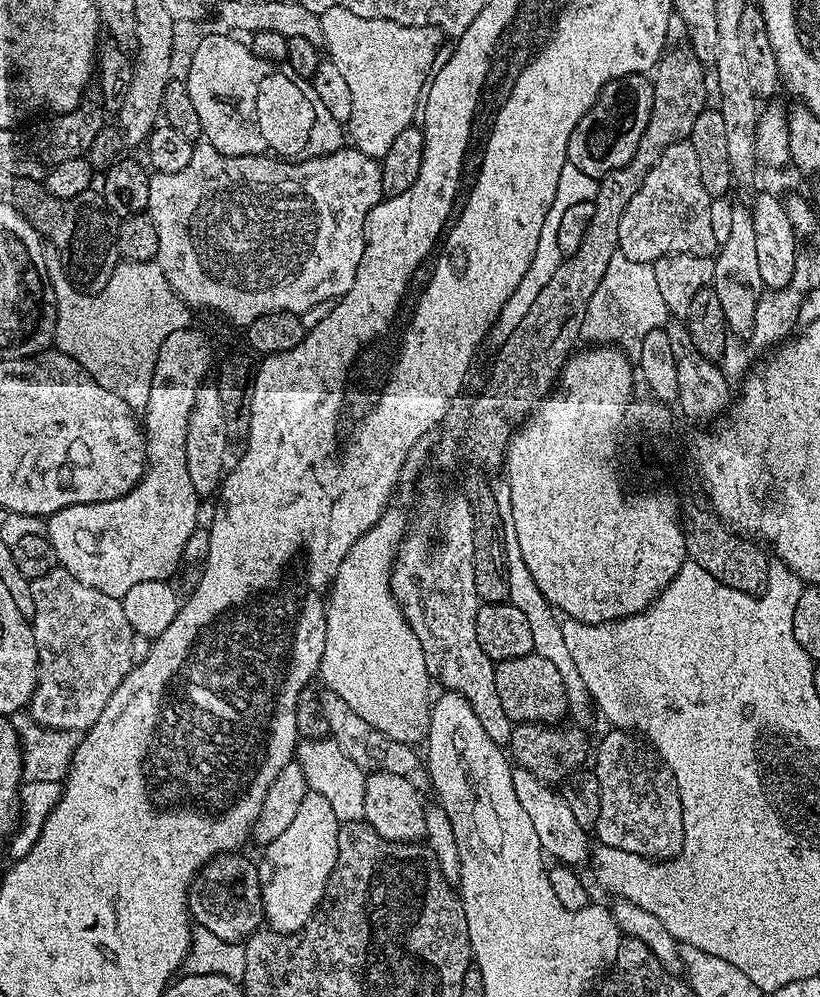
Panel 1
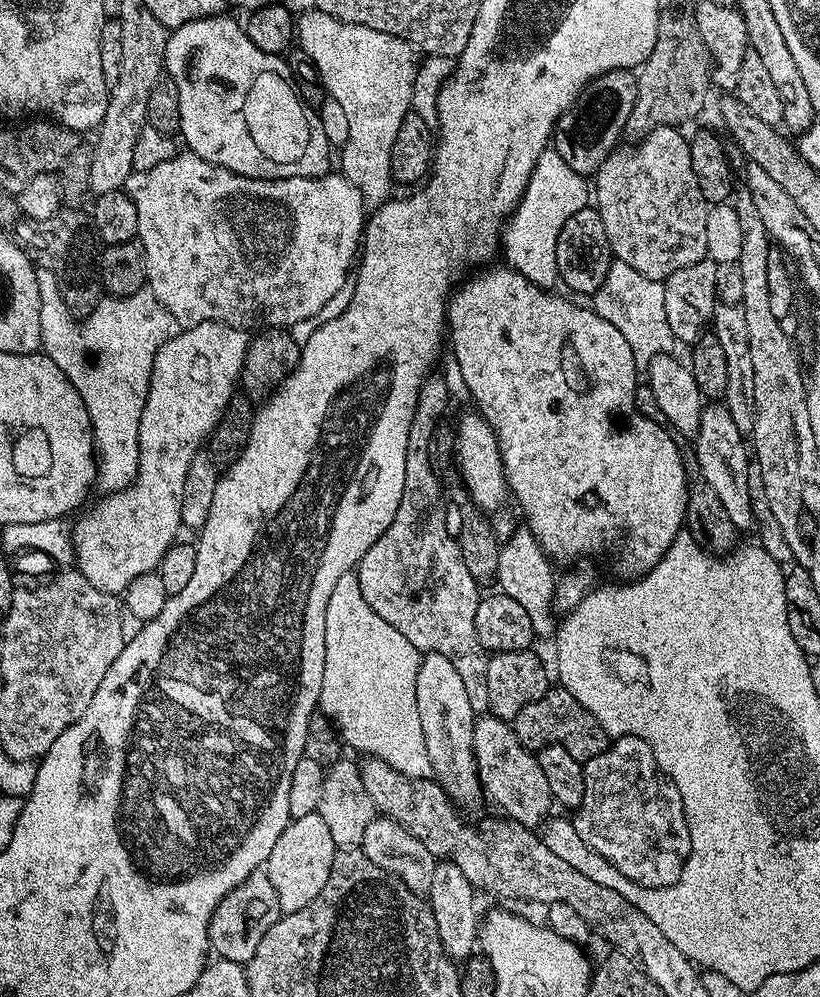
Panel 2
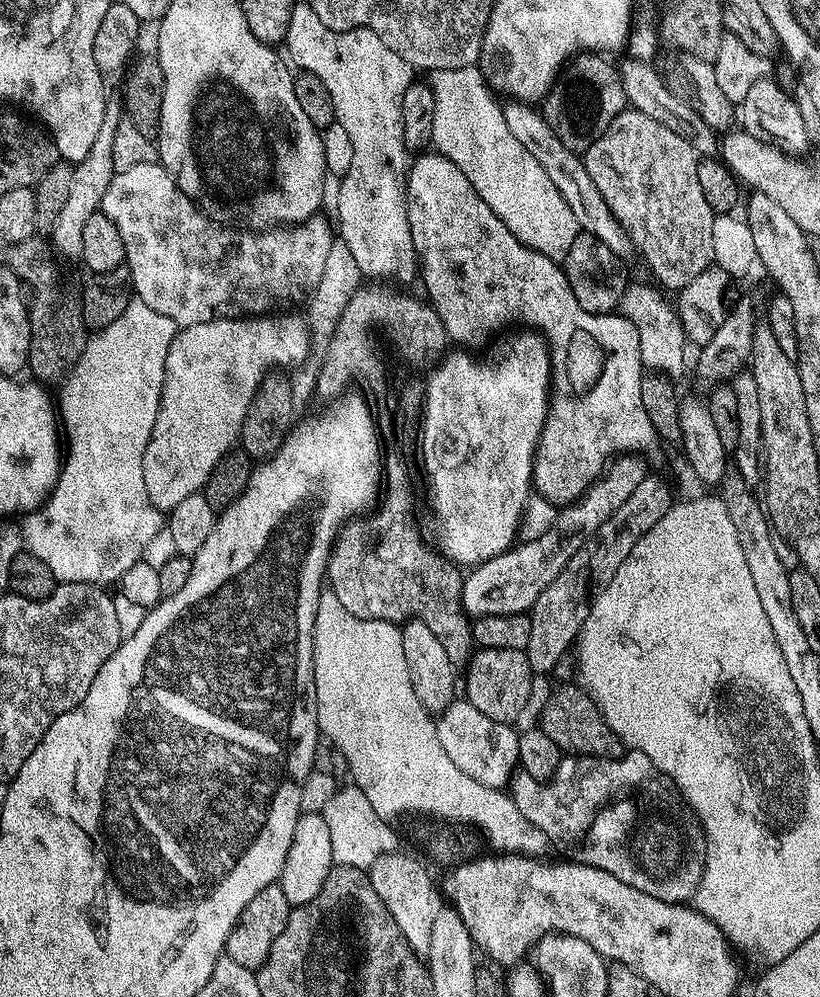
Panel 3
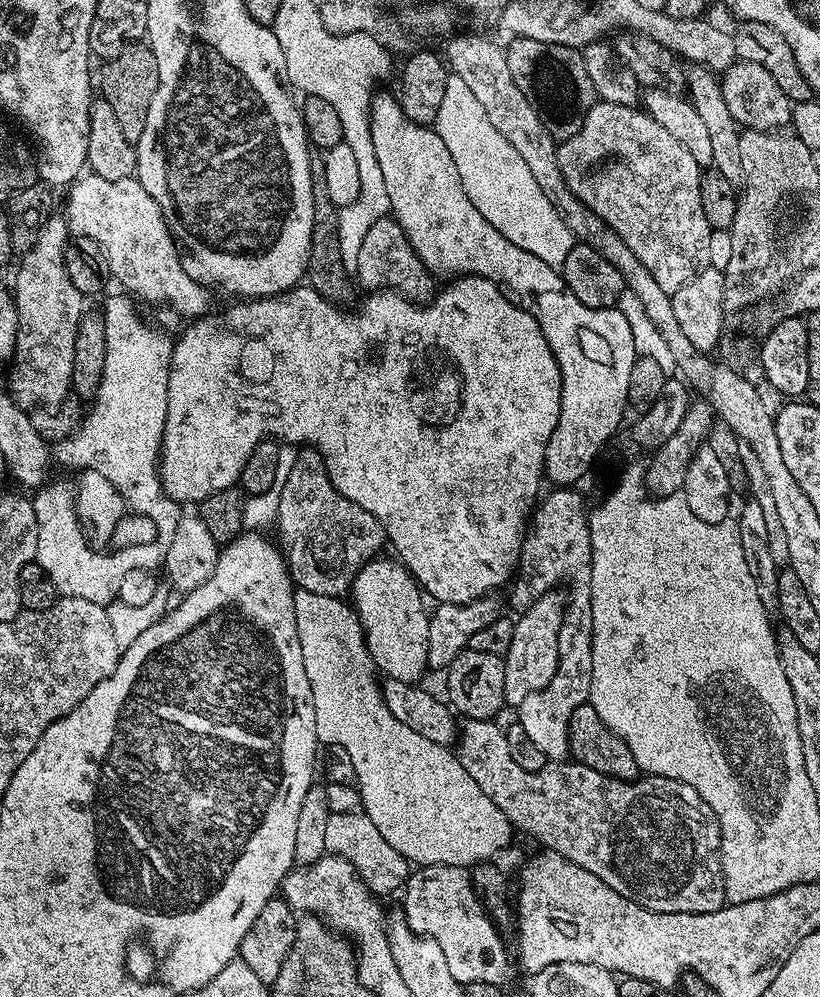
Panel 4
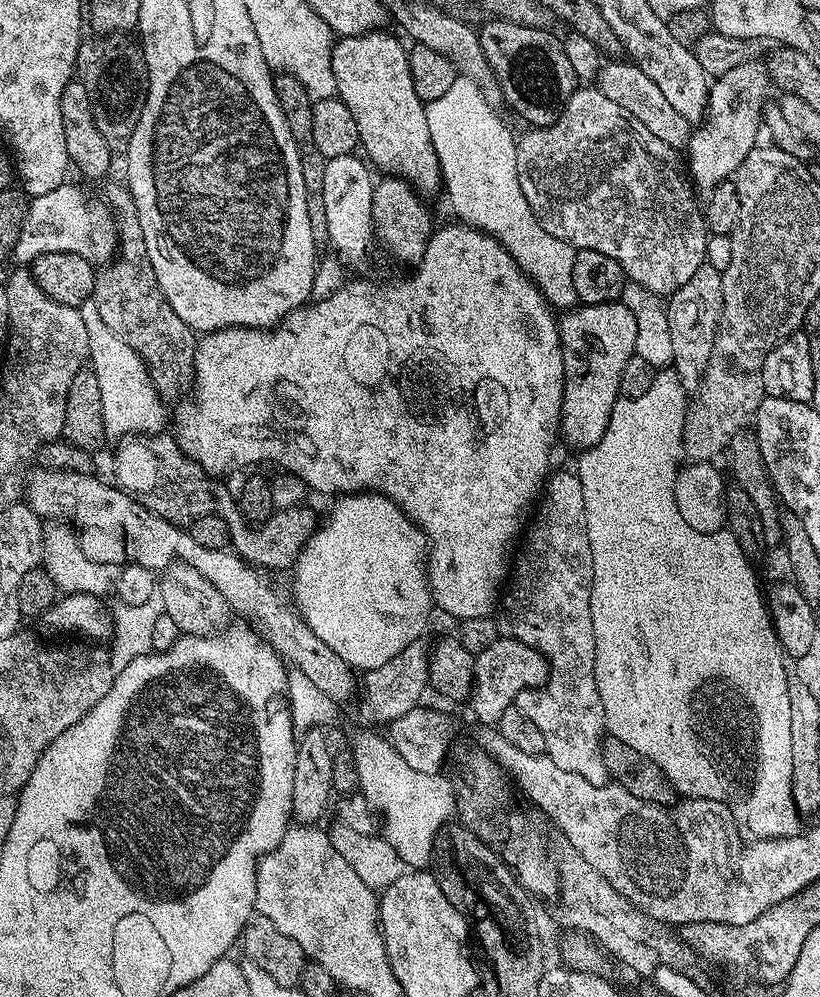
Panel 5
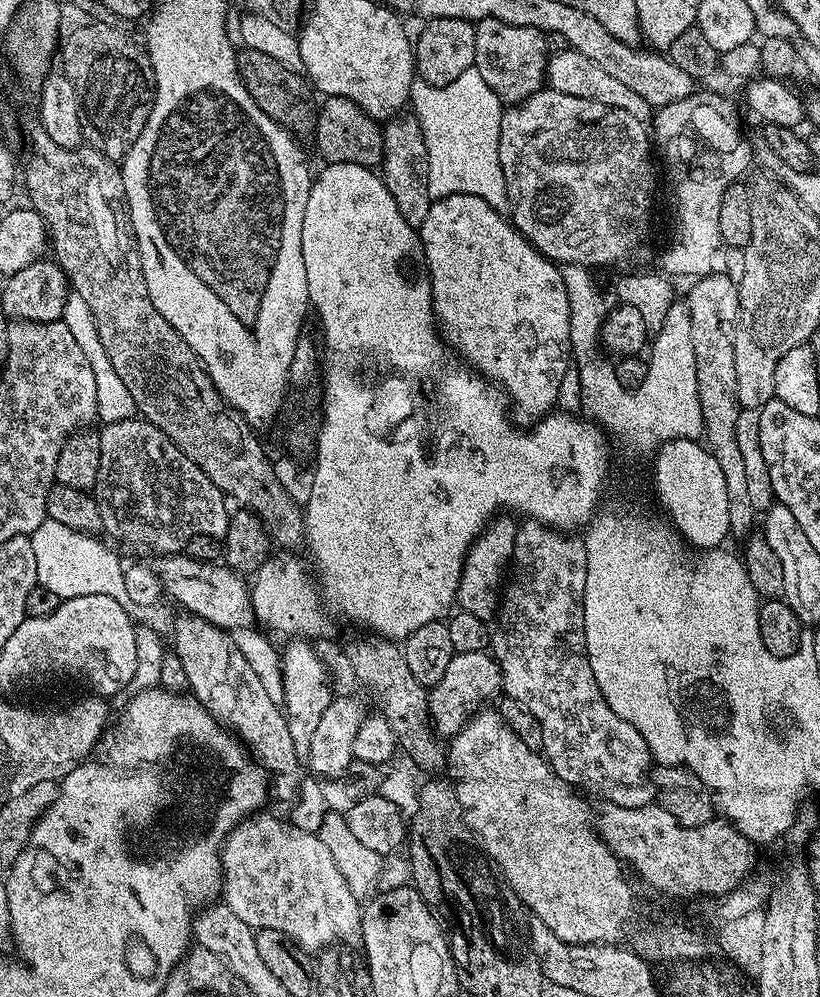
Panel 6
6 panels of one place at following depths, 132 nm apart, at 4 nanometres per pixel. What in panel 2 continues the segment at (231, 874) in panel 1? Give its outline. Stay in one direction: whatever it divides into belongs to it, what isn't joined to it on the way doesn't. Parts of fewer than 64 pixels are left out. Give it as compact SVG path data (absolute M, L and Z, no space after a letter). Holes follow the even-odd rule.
M267 871L252 872L246 882L234 886L222 902L214 910L208 923L208 942L211 951L221 960L229 960L235 964L247 966L250 958L254 958L254 950L258 950L258 942L262 942L266 930L274 926L281 918L278 906L278 894L274 894L274 886L270 883Z

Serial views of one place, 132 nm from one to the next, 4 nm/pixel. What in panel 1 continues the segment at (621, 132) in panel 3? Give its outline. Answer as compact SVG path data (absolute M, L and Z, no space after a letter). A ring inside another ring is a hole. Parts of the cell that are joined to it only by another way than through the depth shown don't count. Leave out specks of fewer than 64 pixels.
M692 143L671 144L662 154L662 158L658 158L654 170L648 172L646 182L638 186L638 194L634 194L626 210L622 210L622 222L618 222L619 255L650 265L655 264L658 258L674 254L712 256L718 248L713 227L710 226L713 199L710 194L706 194L706 186L702 186L702 170L698 167L698 154L694 154Z

